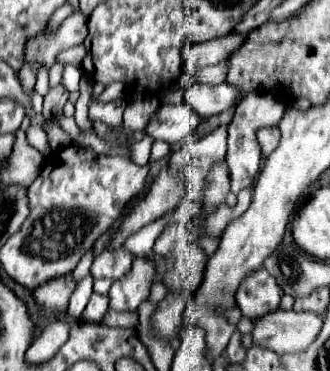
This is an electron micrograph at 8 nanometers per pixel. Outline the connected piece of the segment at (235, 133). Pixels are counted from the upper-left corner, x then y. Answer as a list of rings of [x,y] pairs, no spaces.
[[[250,92],[238,104],[234,120],[228,126],[228,154],[226,154],[226,166],[230,172],[230,184],[234,192],[256,182],[256,176],[260,172],[260,144],[256,140],[256,130],[278,124],[278,120],[284,116],[284,110],[286,110],[284,104],[272,98],[272,94],[260,94],[260,92]]]

